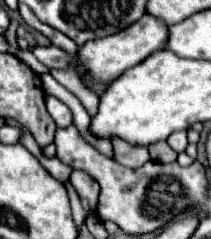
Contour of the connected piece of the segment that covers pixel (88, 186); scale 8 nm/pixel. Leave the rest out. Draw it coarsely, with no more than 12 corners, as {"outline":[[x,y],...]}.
{"outline":[[85,170],[71,172],[81,204],[95,212],[99,184]]}

